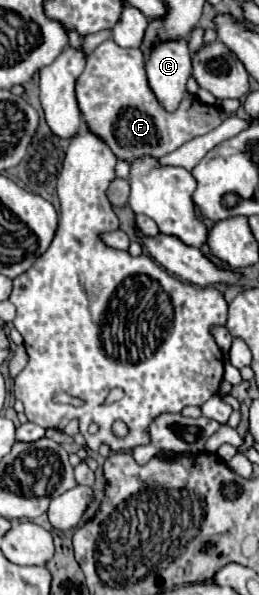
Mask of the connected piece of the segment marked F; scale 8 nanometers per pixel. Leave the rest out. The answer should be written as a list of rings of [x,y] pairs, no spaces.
[[[113,40],[101,42],[87,56],[87,66],[77,80],[77,100],[87,128],[107,142],[117,158],[127,162],[143,154],[161,158],[185,142],[211,132],[227,118],[221,108],[205,106],[191,94],[181,100],[175,112],[165,112],[149,88],[141,50],[121,48]]]

